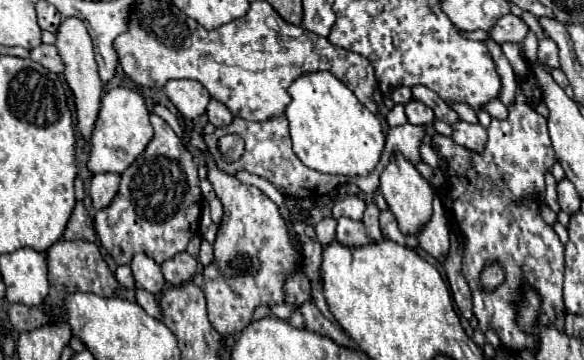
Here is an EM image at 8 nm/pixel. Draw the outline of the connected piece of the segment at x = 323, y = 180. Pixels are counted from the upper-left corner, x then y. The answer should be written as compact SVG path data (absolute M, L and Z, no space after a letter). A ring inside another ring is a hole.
M279 115L279 117L271 117L267 121L245 121L245 119L239 119L235 117L231 125L223 127L223 129L215 129L213 135L203 135L205 143L209 145L209 151L217 163L219 169L235 175L237 171L245 169L249 171L251 175L259 175L263 179L267 179L269 183L273 183L277 187L279 193L283 195L289 195L289 197L303 197L303 199L319 199L327 193L331 193L331 189L335 185L329 185L329 177L337 177L337 175L325 175L325 173L319 173L319 171L313 171L309 167L305 167L293 153L291 149L291 139L289 139L289 129L287 129L287 119L285 115ZM229 133L235 133L239 137L243 137L245 141L245 153L241 155L239 161L235 163L227 163L217 147L219 139L223 135L229 135Z

